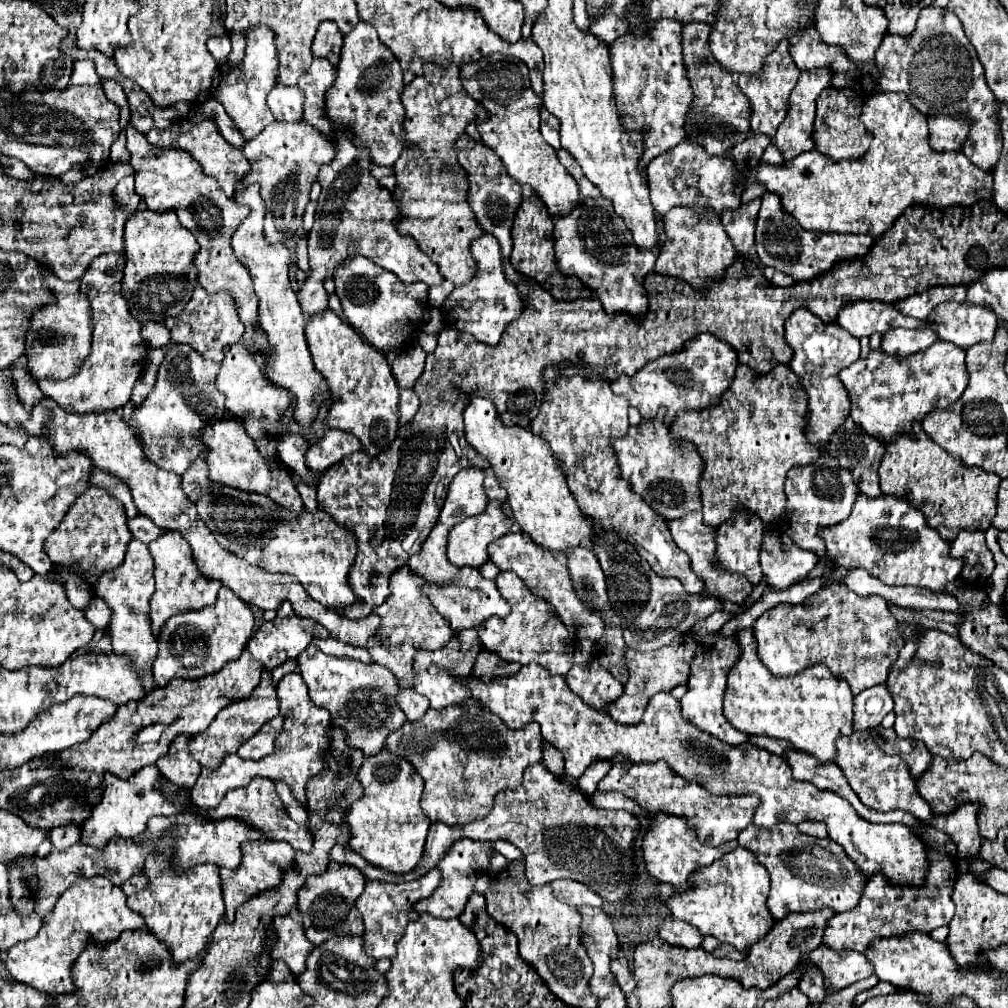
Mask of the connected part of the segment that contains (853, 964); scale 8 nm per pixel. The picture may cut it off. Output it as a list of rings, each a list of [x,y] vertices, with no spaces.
[[[820,945],[818,949],[810,951],[808,957],[824,973],[824,981],[830,991],[842,989],[872,975],[872,965],[868,965],[868,959],[862,957],[862,953],[836,953]]]

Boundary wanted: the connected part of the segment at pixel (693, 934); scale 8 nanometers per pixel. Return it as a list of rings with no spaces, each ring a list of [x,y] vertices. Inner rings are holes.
[[[666,919],[658,935],[664,941],[670,941],[670,945],[684,945],[684,947],[700,947],[704,941],[698,929],[692,929],[692,925],[676,919]]]

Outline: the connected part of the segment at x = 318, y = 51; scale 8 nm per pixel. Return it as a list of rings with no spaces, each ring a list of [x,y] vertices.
[[[324,21],[320,25],[316,37],[314,37],[312,55],[320,57],[320,59],[328,59],[336,67],[338,61],[340,61],[340,49],[342,49],[342,33],[340,33],[340,29],[334,23]]]

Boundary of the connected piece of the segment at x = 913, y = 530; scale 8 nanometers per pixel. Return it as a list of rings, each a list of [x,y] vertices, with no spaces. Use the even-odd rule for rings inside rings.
[[[858,493],[850,517],[834,527],[820,529],[820,537],[834,565],[866,569],[886,585],[916,585],[930,591],[944,591],[946,583],[954,581],[962,569],[960,559],[948,557],[950,543],[924,525],[924,515],[906,501],[888,495],[872,499]]]

